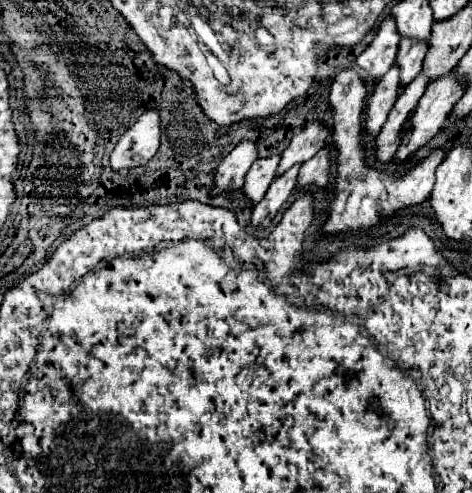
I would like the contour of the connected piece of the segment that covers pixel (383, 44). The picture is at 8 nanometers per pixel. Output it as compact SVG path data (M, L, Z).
M385 18L381 22L373 42L357 56L357 66L363 70L365 78L371 82L377 82L385 72L393 66L397 56L397 44L401 36L393 24L393 18Z

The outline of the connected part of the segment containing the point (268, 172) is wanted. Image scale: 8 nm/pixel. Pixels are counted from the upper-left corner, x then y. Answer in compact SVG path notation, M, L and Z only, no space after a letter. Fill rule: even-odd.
M271 156L271 158L259 158L259 160L255 160L253 166L249 168L249 172L245 176L243 194L245 194L245 198L249 198L251 206L261 202L261 198L265 196L269 184L275 178L277 164L279 164L279 156Z

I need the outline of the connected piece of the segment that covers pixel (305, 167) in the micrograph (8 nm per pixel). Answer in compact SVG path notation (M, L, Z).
M323 148L311 160L301 164L297 188L299 190L305 190L309 186L321 186L323 188L329 182L329 174L331 174L329 168L331 168L331 150Z

